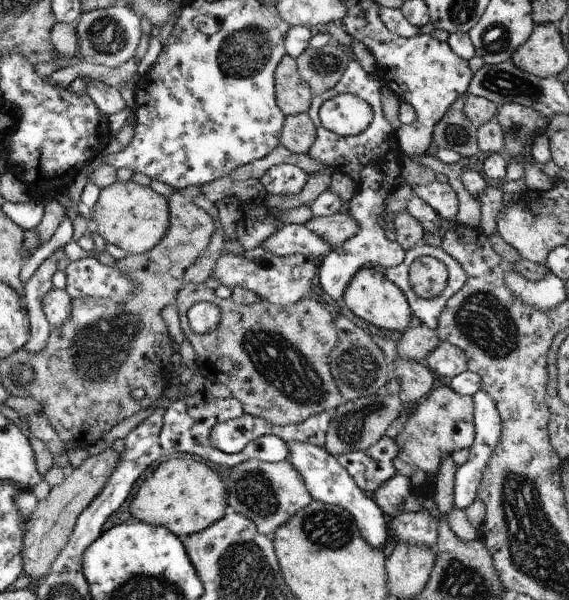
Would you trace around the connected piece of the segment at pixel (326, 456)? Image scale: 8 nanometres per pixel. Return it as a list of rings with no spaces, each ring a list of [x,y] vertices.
[[[288,441],[286,447],[288,447],[286,460],[288,460],[288,463],[292,463],[296,467],[296,471],[302,475],[306,489],[313,499],[349,511],[356,520],[364,541],[369,543],[370,547],[382,550],[391,536],[389,519],[378,507],[378,504],[356,485],[356,481],[350,477],[348,471],[338,463],[338,460],[325,447],[318,447],[314,443]]]

